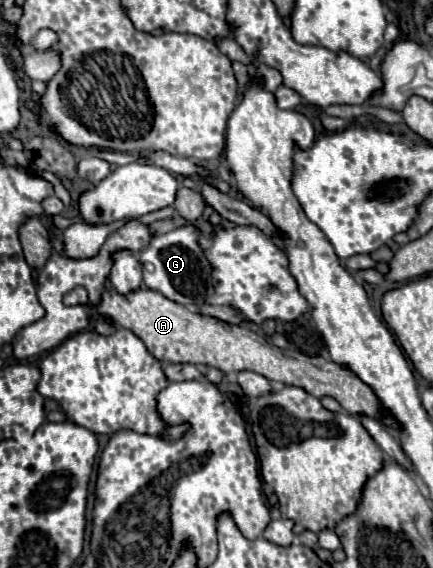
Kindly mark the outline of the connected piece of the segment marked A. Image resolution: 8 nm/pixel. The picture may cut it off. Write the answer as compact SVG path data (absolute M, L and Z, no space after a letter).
M143 287L129 293L127 297L119 295L115 289L105 291L97 313L133 331L145 343L147 351L161 363L191 363L215 367L223 373L249 369L271 381L301 387L315 397L329 395L337 399L341 407L351 415L367 415L379 419L379 399L375 399L375 391L371 391L371 387L367 387L367 383L363 383L353 371L347 371L347 367L339 367L337 363L321 355L306 355L295 347L275 347L263 335L257 335L245 325L231 325L215 317L193 313L187 307L159 295L157 291Z

